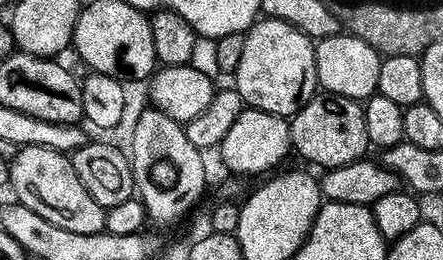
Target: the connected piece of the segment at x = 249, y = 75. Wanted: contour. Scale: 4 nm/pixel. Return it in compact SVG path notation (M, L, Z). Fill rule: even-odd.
M273 17L259 18L245 32L245 37L240 65L232 72L233 90L240 93L247 108L293 117L312 98L318 87L315 40L298 27Z

